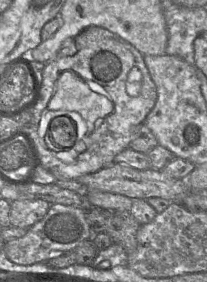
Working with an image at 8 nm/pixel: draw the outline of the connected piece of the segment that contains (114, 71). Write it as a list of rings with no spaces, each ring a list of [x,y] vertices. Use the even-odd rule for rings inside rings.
[[[90,26],[73,38],[77,49],[73,56],[57,55],[43,65],[40,97],[32,110],[32,119],[26,131],[31,137],[43,168],[50,171],[58,180],[77,180],[113,163],[115,156],[129,147],[136,128],[145,123],[157,100],[157,89],[144,63],[144,56],[119,35],[99,26]],[[93,81],[101,85],[109,95],[106,98],[90,90],[84,83]],[[67,116],[75,122],[77,140],[70,149],[60,152],[48,149],[45,136],[51,121],[56,117]]]

